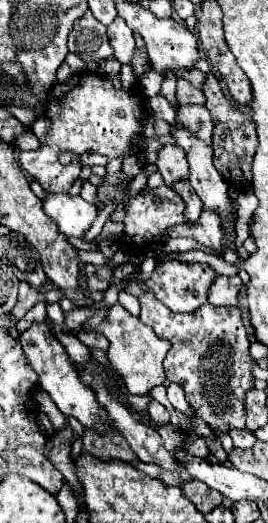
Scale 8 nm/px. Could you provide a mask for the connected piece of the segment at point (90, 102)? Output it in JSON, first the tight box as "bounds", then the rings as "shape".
{"bounds":[18,72,142,192],"shape":[[[80,72],[68,78],[66,82],[54,84],[48,96],[48,110],[46,116],[52,122],[52,130],[40,138],[42,148],[34,152],[20,152],[18,160],[20,166],[36,178],[46,192],[68,192],[72,180],[76,178],[76,168],[64,166],[58,162],[58,152],[70,150],[74,154],[82,152],[98,152],[106,154],[108,158],[116,158],[130,150],[134,138],[142,132],[142,98],[136,92],[116,90],[110,80],[102,78],[94,72]]]}

